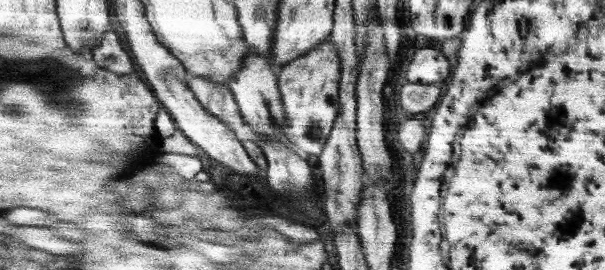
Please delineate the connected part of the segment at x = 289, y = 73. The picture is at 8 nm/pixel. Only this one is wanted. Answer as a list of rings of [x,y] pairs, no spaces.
[[[328,38],[301,57],[278,68],[278,91],[285,112],[285,136],[295,147],[318,156],[329,138],[339,113],[341,59]]]

